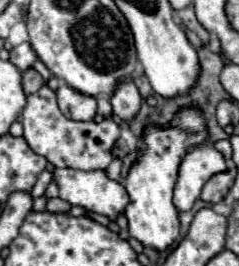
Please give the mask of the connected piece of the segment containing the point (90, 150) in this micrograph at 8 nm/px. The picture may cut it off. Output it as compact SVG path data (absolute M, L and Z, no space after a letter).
M43 85L35 95L27 97L27 105L23 109L23 137L27 145L37 153L43 155L55 167L71 167L79 171L97 171L105 169L113 157L111 147L119 139L119 127L111 119L103 119L101 123L95 121L73 121L67 119L55 101L55 91Z

